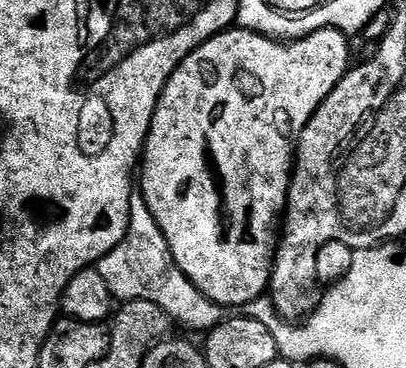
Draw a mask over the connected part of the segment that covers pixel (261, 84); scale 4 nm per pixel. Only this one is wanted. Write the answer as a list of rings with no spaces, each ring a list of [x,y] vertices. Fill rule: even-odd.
[[[230,27],[224,33],[216,33],[195,52],[187,55],[187,59],[181,61],[181,66],[170,75],[169,81],[165,84],[161,98],[157,100],[157,109],[153,113],[149,135],[145,139],[143,165],[146,165],[149,170],[142,177],[140,174],[139,181],[140,184],[141,181],[145,184],[145,201],[149,204],[150,211],[157,213],[156,220],[160,222],[175,263],[181,268],[183,275],[187,275],[190,283],[199,287],[199,291],[203,291],[203,295],[215,304],[226,307],[249,305],[269,289],[274,253],[278,249],[279,222],[289,203],[289,182],[293,176],[297,138],[301,136],[301,132],[313,118],[313,112],[325,102],[327,95],[331,95],[331,91],[335,91],[337,84],[349,72],[351,68],[349,41],[350,38],[337,29],[320,29],[311,35],[300,37],[297,41],[283,42],[273,41],[270,37],[264,37],[240,27]],[[161,169],[165,169],[166,175],[173,180],[169,185],[170,193],[166,197],[164,187],[157,182],[161,177]]]

